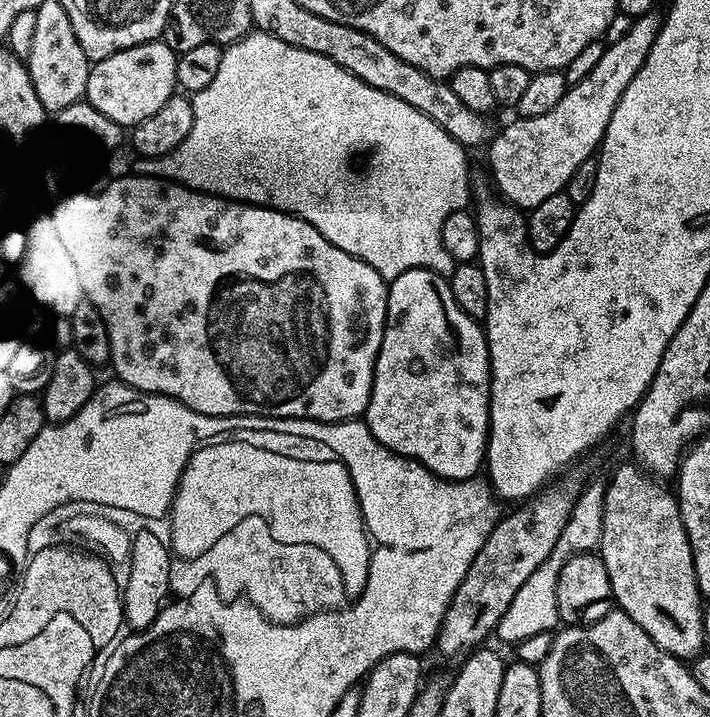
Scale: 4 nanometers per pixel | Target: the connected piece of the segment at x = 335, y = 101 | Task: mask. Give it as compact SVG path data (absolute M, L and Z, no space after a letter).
M249 31L247 36L227 45L222 54L222 63L218 66L218 75L206 90L195 93L191 97L194 106L194 126L190 126L190 134L178 146L178 150L170 150L170 154L159 156L153 160L137 159L135 171L142 176L155 176L161 180L170 180L192 188L195 192L206 192L209 196L222 196L226 200L238 200L241 204L255 204L258 208L272 208L276 212L285 212L305 220L314 230L324 233L334 246L346 250L346 254L356 256L362 262L372 264L374 270L380 272L385 282L398 278L406 270L429 268L432 272L451 273L454 262L445 253L442 246L442 222L450 218L450 214L467 209L468 195L472 192L472 176L468 173L469 153L438 122L426 118L422 110L414 110L414 106L402 102L402 98L394 98L394 94L386 94L382 90L374 90L374 86L366 86L362 78L354 78L338 62L330 62L322 54L314 54L310 50L302 50L298 46L290 46L282 42L282 38L274 38L268 32Z

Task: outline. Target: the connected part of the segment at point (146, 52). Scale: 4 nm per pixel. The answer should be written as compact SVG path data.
M163 39L151 40L149 44L139 44L121 52L110 54L95 61L88 69L88 81L84 95L106 118L114 122L131 126L150 118L177 91L176 57L171 43L164 44Z

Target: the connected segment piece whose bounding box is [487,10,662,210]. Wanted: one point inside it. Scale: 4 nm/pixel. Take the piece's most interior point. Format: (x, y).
(531, 159)

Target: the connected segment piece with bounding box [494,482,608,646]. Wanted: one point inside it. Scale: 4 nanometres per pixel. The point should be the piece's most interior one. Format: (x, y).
(535, 608)

